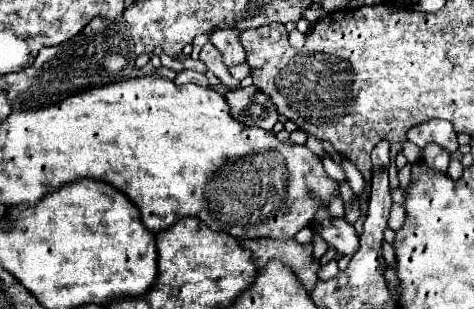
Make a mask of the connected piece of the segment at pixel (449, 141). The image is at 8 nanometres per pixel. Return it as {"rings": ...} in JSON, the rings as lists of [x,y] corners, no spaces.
{"rings":[[[432,119],[422,125],[414,126],[408,131],[407,138],[412,143],[416,143],[418,147],[424,147],[428,143],[438,143],[448,153],[454,153],[458,149],[458,139],[456,139],[452,125],[440,119]]]}

